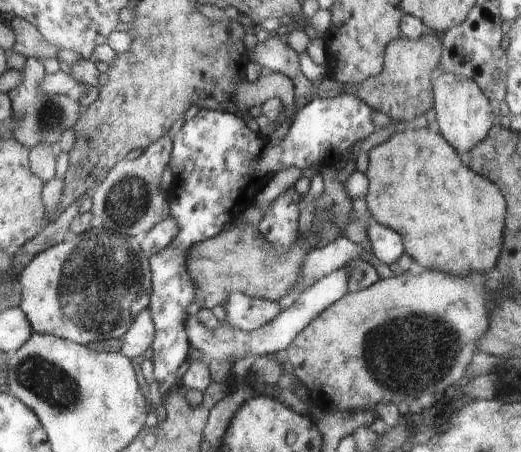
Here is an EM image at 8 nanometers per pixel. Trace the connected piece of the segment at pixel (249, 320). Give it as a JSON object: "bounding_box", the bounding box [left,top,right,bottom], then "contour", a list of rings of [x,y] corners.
{"bounding_box":[223,292,281,332],"contour":[[[242,292],[231,295],[223,308],[225,309],[223,322],[245,332],[261,328],[281,312],[278,302],[257,297],[251,298]]]}

